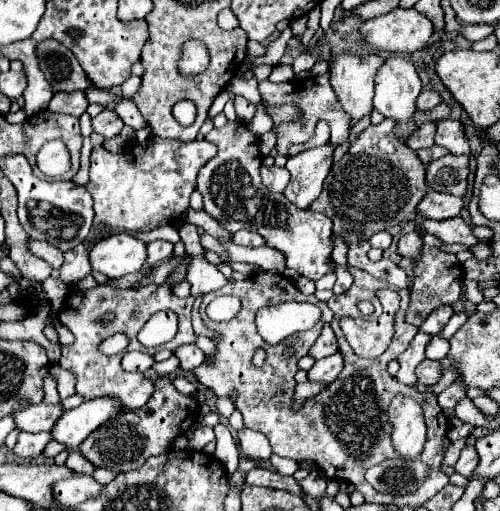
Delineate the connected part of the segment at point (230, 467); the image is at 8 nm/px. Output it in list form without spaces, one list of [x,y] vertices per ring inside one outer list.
[[[217,425],[215,427],[215,437],[217,437],[217,449],[215,449],[215,459],[221,461],[221,465],[227,469],[229,475],[235,473],[237,469],[237,461],[239,461],[239,449],[235,443],[233,433],[229,433],[229,429],[225,425]]]

